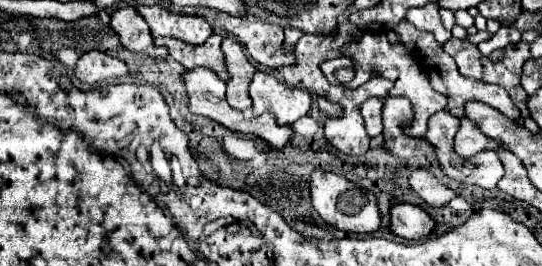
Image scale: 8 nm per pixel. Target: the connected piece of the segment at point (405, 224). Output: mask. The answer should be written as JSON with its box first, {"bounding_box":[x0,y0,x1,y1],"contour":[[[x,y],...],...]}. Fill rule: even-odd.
{"bounding_box":[391,203,435,239],"contour":[[[401,203],[391,207],[391,231],[403,239],[423,239],[435,229],[435,219],[419,205]]]}

